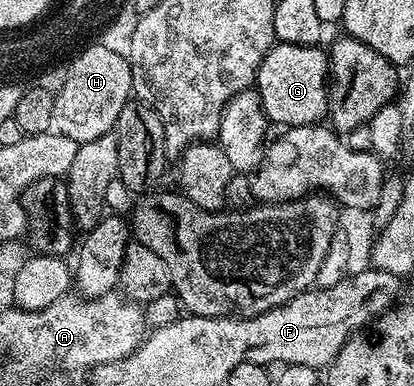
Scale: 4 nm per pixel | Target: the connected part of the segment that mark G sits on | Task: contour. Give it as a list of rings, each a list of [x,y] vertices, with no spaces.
[[[276,43],[265,54],[255,76],[254,87],[257,89],[261,106],[272,125],[281,125],[284,129],[301,127],[306,124],[318,125],[329,112],[329,56],[319,46],[297,46],[296,44]]]

